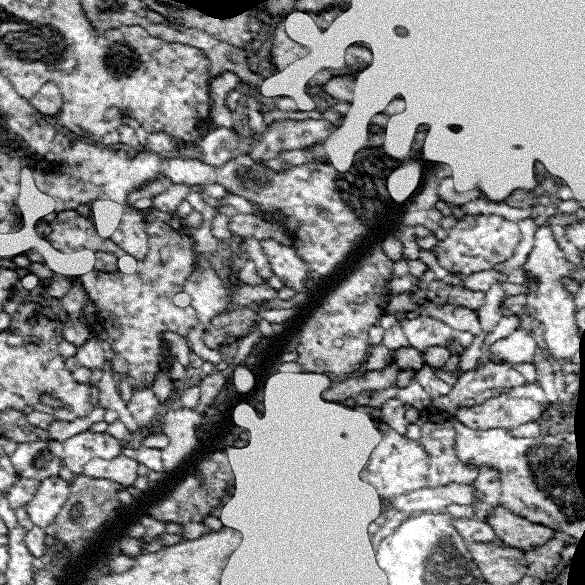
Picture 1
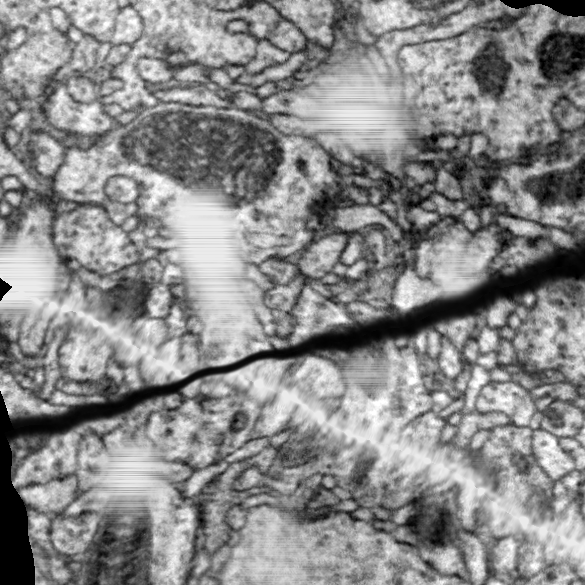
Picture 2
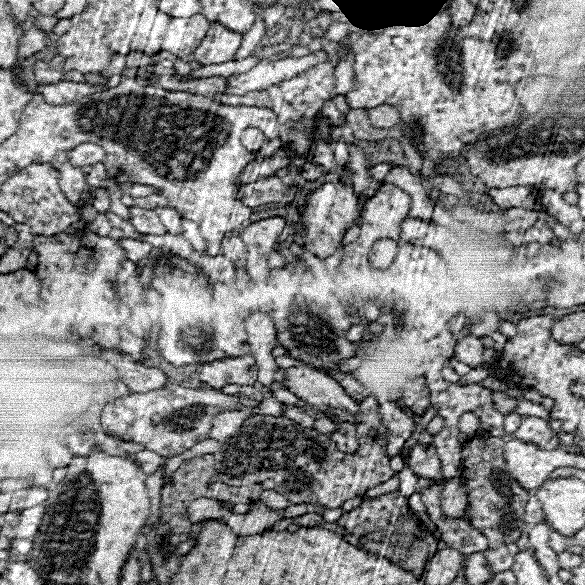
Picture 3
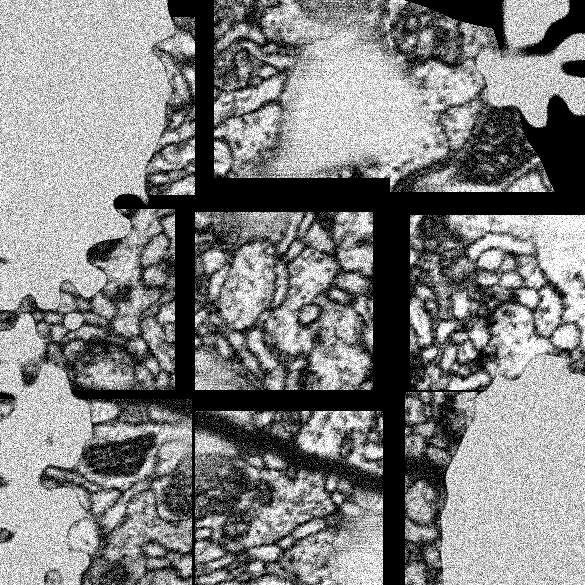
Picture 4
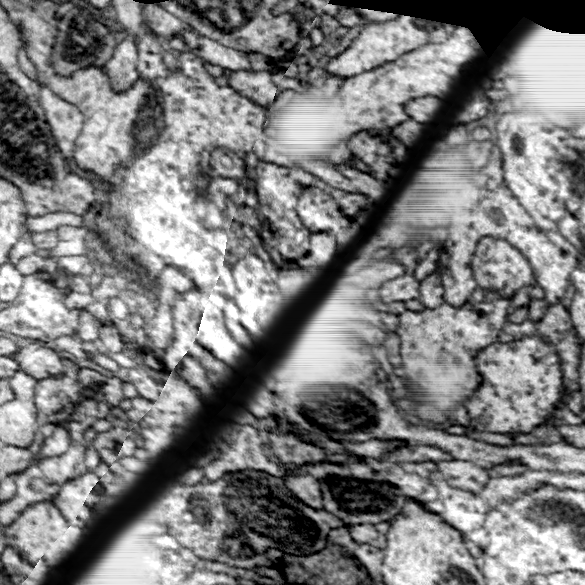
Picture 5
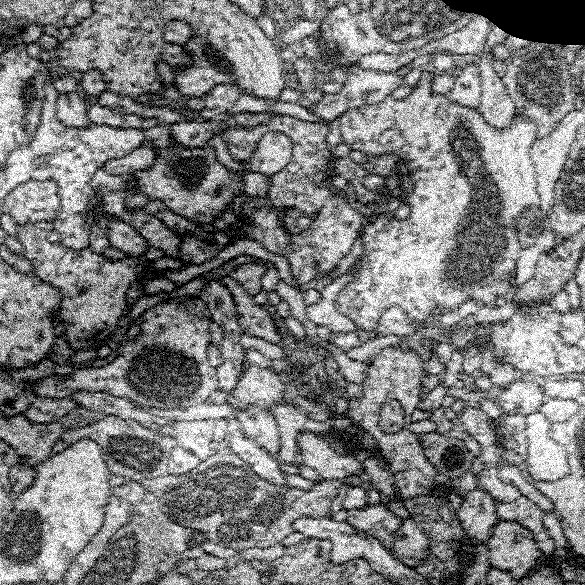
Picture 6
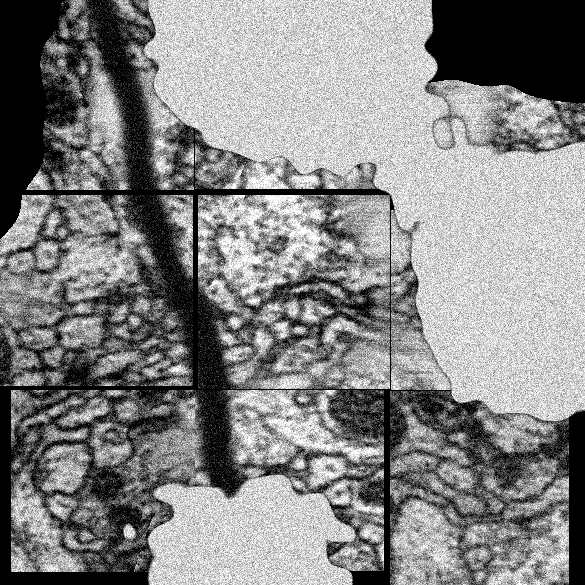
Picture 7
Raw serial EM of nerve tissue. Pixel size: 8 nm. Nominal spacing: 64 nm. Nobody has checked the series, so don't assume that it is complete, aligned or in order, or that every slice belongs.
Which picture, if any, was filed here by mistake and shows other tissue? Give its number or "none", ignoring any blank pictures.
none

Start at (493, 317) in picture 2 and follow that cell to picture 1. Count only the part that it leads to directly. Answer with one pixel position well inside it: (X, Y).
(90, 356)

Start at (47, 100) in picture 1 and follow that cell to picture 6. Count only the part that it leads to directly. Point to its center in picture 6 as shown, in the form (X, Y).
(550, 154)

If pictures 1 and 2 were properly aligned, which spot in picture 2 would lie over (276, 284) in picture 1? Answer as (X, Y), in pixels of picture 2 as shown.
(337, 269)

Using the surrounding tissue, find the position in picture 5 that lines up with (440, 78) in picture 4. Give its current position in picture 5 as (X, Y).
(84, 73)

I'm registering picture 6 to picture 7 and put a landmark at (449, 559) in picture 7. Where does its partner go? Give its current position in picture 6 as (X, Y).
(48, 489)

